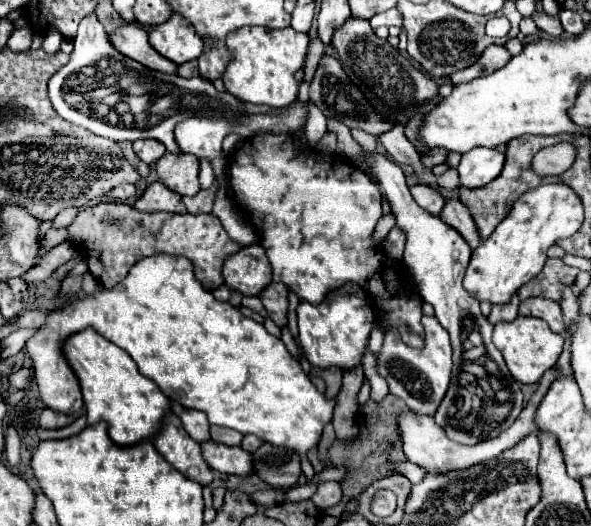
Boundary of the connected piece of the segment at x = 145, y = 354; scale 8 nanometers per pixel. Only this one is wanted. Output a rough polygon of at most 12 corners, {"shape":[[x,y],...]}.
{"shape":[[142,258],[28,338],[40,398],[84,404],[86,328],[210,424],[306,454],[332,420],[282,340]]}

